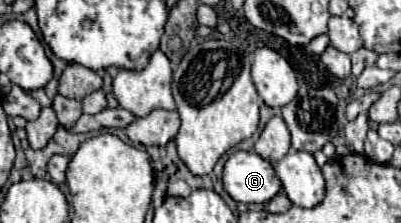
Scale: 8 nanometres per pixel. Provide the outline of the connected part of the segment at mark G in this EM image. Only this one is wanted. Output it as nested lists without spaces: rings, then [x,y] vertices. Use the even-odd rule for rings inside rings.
[[[253,151],[233,153],[223,167],[223,187],[237,203],[267,203],[281,189],[269,161]]]

